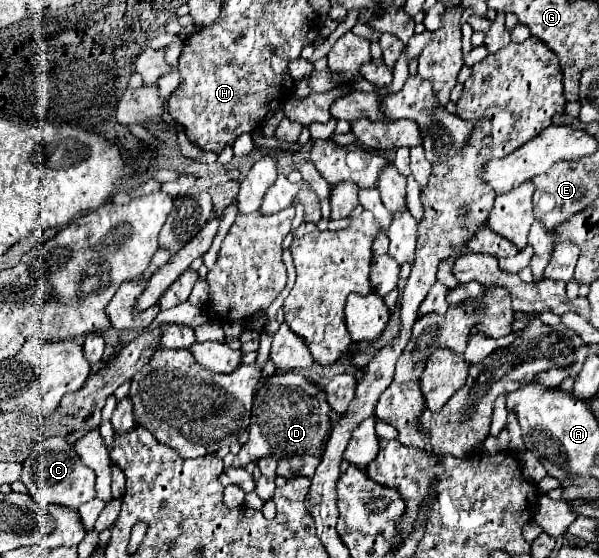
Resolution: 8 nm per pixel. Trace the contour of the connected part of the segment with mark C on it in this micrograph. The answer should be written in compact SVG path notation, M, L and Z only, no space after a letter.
M52 436L38 442L34 446L34 452L30 454L30 458L26 458L22 466L24 468L20 474L20 482L28 486L30 496L40 504L60 504L60 506L76 510L80 504L96 496L94 472L82 464L78 454L74 454L74 444L66 442L64 438Z

